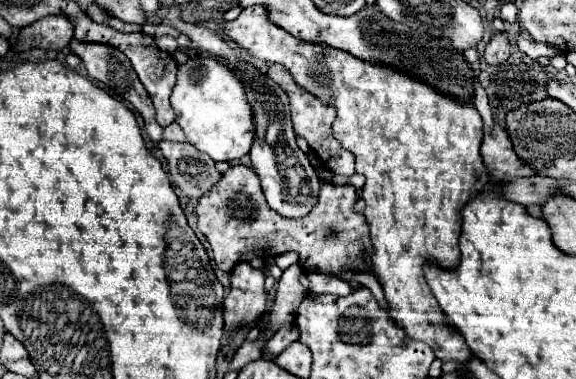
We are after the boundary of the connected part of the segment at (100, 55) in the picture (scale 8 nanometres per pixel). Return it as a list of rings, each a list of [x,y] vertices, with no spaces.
[[[73,39],[73,41],[69,43],[69,47],[71,47],[71,51],[73,51],[77,57],[81,57],[81,61],[83,61],[83,65],[85,65],[89,77],[93,77],[93,79],[105,83],[111,91],[115,91],[117,95],[121,95],[123,99],[127,99],[127,101],[143,115],[143,119],[145,119],[145,129],[147,129],[151,141],[153,141],[153,143],[159,143],[163,129],[161,129],[161,127],[157,125],[157,121],[155,121],[155,109],[153,109],[151,99],[147,97],[147,91],[143,89],[143,85],[141,85],[137,73],[133,71],[131,61],[129,61],[119,49],[115,49],[115,47],[111,47],[111,45],[103,45],[103,43],[85,43],[85,41]]]

